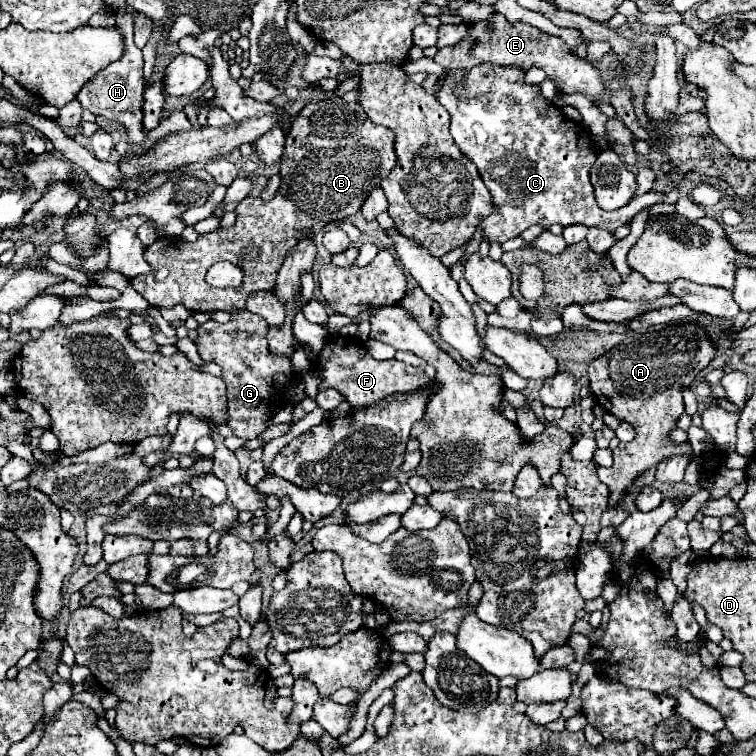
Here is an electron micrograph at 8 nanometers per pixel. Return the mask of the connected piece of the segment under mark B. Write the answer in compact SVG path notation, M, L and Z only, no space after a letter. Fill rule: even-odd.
M330 98L306 104L286 132L280 192L268 202L252 196L244 198L236 206L238 220L232 228L202 234L196 242L174 236L158 238L146 248L144 258L154 270L168 268L168 278L158 282L154 274L146 274L130 282L150 306L158 308L172 308L176 304L184 304L192 312L232 312L234 308L244 308L250 292L274 290L278 270L288 250L300 240L302 228L316 234L322 226L360 212L368 192L388 176L392 166L396 166L394 132L372 124L358 102L350 104L342 98ZM220 260L232 260L232 264L242 268L244 280L238 288L212 288L204 282L206 270Z

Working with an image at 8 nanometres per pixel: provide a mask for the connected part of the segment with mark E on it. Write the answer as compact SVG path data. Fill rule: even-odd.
M502 14L492 16L488 22L470 24L470 28L472 32L468 34L466 40L462 40L452 48L438 50L434 60L444 68L454 68L454 70L456 68L466 70L482 62L494 62L500 66L518 66L522 70L528 70L530 66L540 66L548 74L548 78L554 80L560 94L582 92L590 100L600 100L604 96L604 82L598 70L588 60L574 56L562 38L546 34L524 22L510 24L506 18L502 18Z

